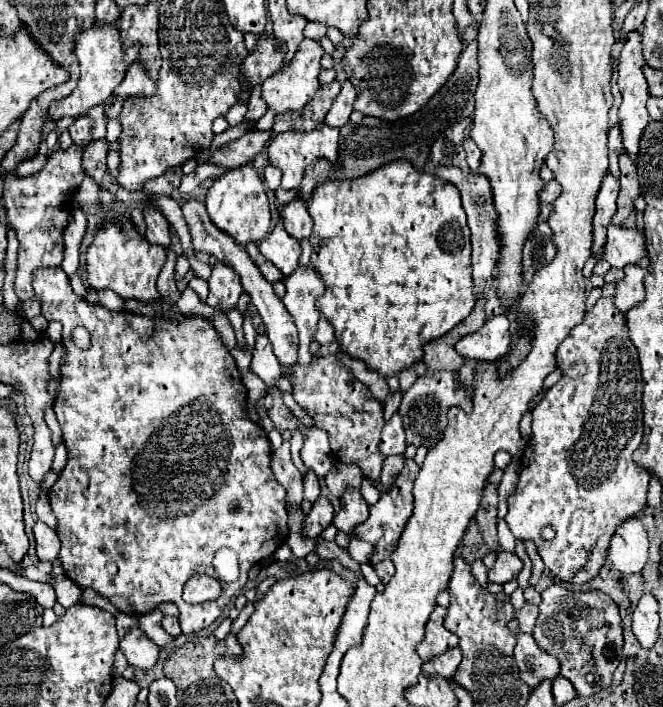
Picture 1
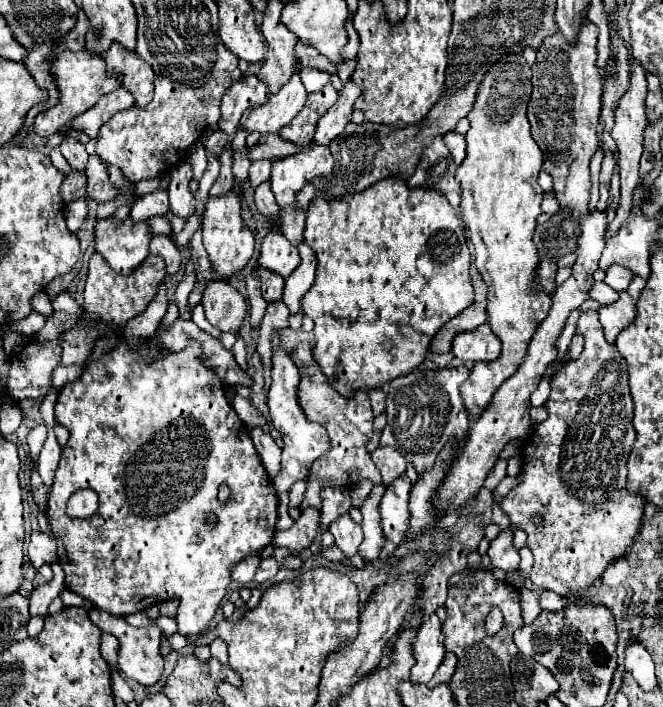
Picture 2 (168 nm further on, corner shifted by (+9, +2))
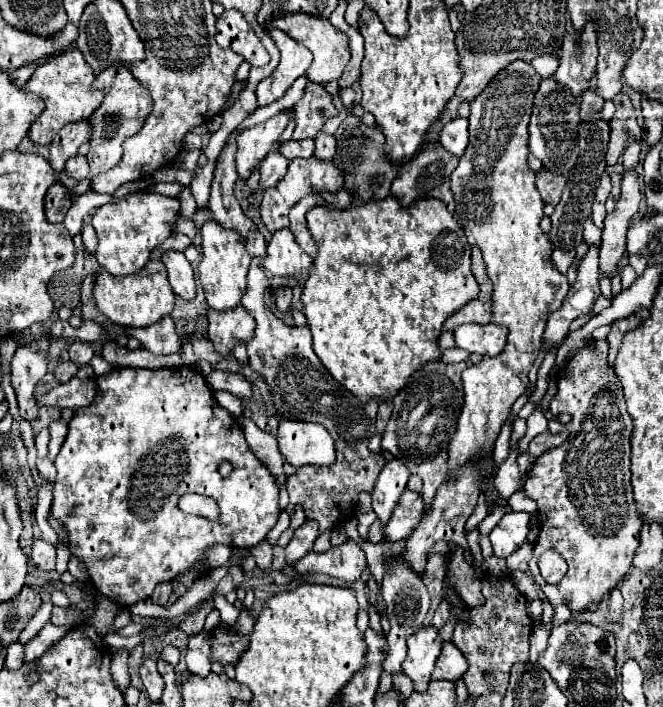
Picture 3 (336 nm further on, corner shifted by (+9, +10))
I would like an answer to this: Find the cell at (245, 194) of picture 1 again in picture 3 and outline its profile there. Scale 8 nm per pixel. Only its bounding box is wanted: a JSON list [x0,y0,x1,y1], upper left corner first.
[198,220,250,310]

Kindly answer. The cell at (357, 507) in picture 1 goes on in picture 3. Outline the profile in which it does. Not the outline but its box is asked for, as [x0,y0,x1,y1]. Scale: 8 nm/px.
[292,538,366,582]

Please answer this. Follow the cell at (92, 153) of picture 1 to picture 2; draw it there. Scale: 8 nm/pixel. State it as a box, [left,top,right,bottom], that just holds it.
[60,172,86,204]

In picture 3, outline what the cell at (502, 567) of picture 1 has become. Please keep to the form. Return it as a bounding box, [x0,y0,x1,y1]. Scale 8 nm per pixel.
[488,512,530,558]

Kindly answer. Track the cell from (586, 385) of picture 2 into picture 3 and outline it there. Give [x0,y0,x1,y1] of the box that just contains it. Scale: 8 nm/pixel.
[524,340,642,610]

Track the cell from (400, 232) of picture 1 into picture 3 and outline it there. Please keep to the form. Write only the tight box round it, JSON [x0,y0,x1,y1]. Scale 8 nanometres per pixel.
[302,196,480,402]

